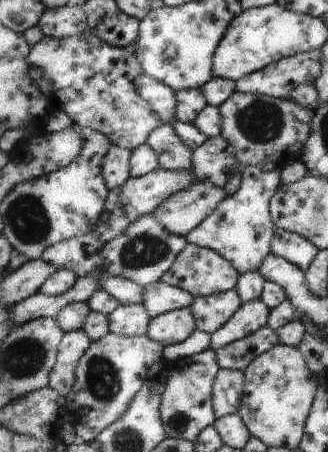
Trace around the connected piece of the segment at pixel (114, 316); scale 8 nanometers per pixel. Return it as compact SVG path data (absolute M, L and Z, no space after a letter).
M121 304L110 315L112 332L118 335L146 336L152 322L149 308L145 304Z

